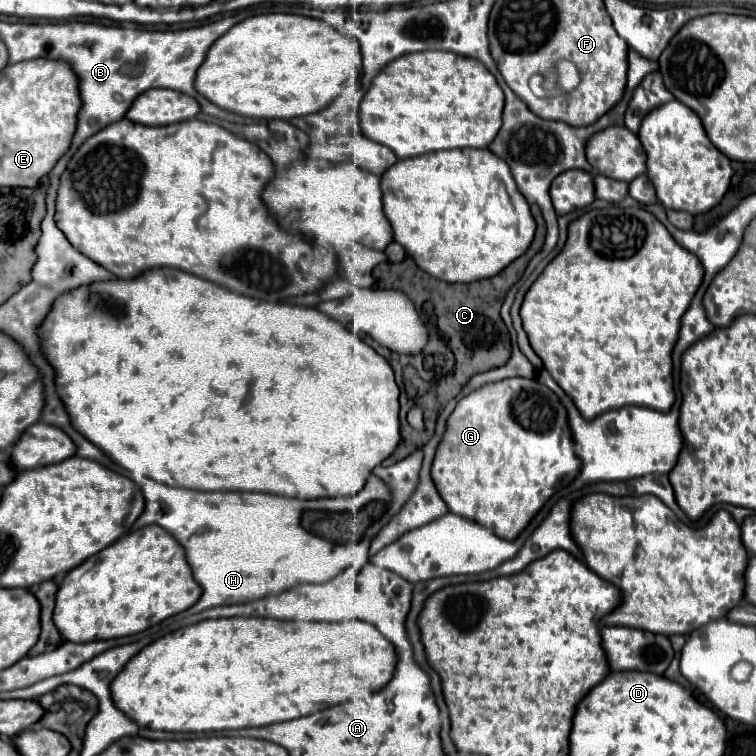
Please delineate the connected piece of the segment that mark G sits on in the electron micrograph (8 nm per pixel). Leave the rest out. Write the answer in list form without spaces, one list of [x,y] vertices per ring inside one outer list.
[[[502,379],[462,397],[446,421],[446,431],[436,447],[430,475],[444,503],[454,515],[490,527],[502,539],[514,539],[552,497],[558,483],[576,477],[580,463],[574,455],[566,409],[558,397],[536,379]]]

